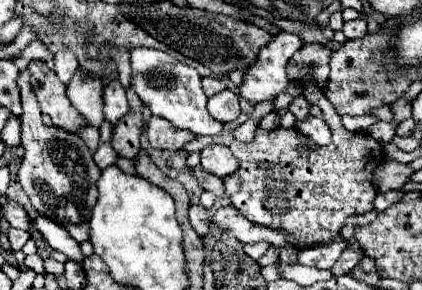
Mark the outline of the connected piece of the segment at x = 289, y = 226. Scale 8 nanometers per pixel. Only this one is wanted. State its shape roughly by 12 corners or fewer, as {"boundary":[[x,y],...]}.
{"boundary":[[317,86],[331,142],[261,126],[225,180],[253,224],[298,248],[373,210],[383,144],[349,132]]}

